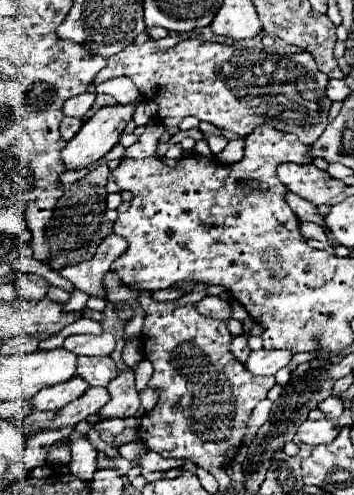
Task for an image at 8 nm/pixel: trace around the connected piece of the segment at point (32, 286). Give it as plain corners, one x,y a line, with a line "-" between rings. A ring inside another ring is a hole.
18,273
16,289
18,289
18,295
22,299
26,299
26,301
40,301
40,299
44,299
44,295
48,291
48,283
42,277
32,279
26,273

